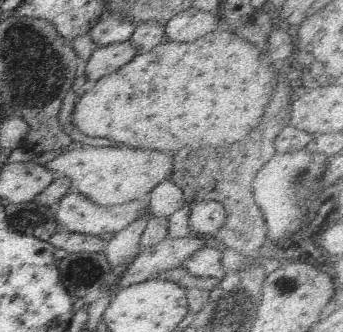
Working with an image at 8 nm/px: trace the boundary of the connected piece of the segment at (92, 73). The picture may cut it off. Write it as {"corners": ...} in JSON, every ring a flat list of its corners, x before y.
{"corners":[[128,41,100,46,84,63,84,73,91,81,97,81,99,77,117,71,121,65,131,61,133,55,135,55,135,48]]}

